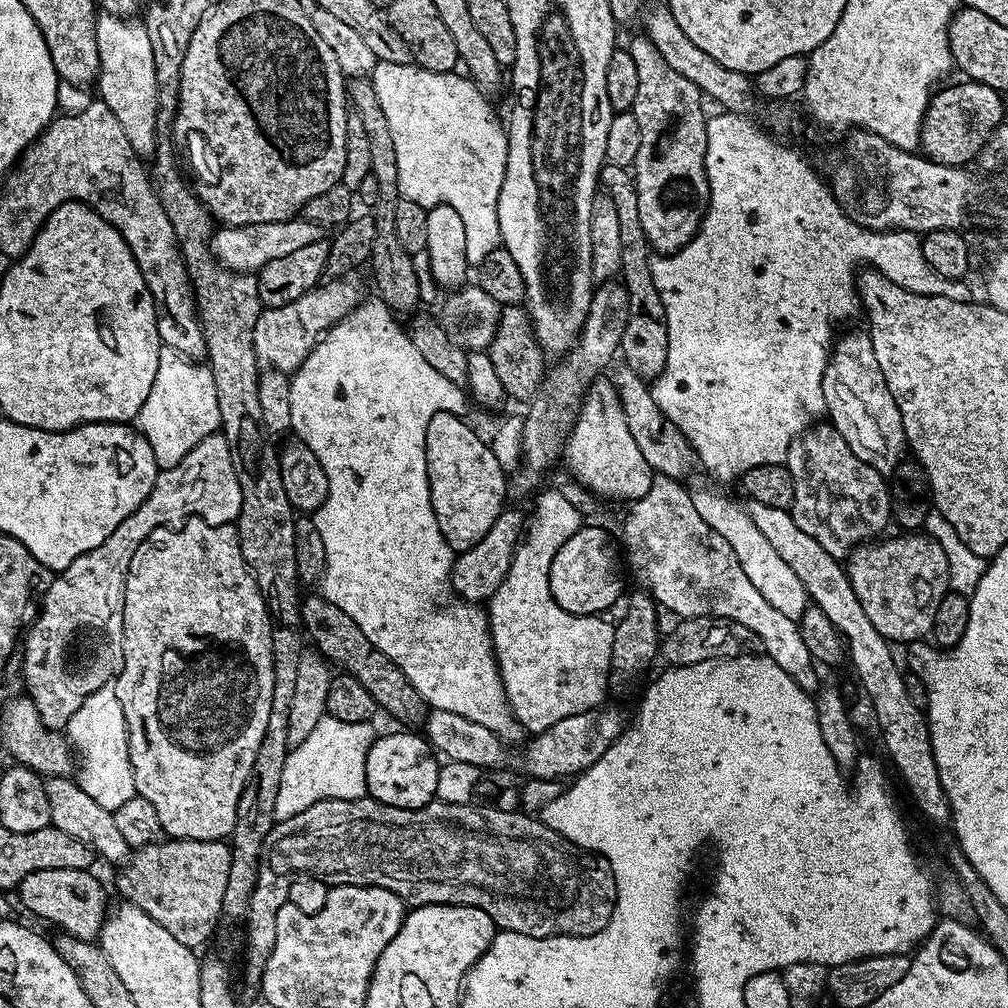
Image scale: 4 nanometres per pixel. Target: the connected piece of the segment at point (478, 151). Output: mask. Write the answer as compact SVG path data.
M379 62L370 73L378 105L386 114L391 137L394 138L398 166L398 190L401 197L429 209L449 204L462 214L466 226L466 258L469 265L479 265L500 244L498 226L498 196L506 174L508 161L508 134L503 123L496 121L488 105L485 89L475 80L459 71L432 73L415 63Z

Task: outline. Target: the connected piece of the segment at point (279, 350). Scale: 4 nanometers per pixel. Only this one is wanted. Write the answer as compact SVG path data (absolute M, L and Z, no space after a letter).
M349 274L337 280L328 280L315 288L311 288L302 298L294 298L294 302L286 302L286 306L274 306L273 308L264 308L261 311L258 322L254 326L254 350L256 359L260 361L265 369L273 372L283 372L291 374L299 370L302 362L314 350L316 341L333 328L338 321L346 318L366 299L364 293L364 280L360 274Z

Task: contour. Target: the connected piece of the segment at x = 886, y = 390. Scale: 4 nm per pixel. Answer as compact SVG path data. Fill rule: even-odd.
M867 331L848 332L840 341L839 340L840 337L831 345L828 365L822 374L822 398L824 399L827 419L830 421L832 427L838 430L838 434L842 434L842 438L846 438L846 446L850 446L850 450L854 450L854 454L858 454L858 458L862 462L866 462L866 466L878 470L880 475L885 478L891 477L892 473L895 472L897 466L902 463L906 456L906 441L904 439L904 427L902 426L902 414L894 402L894 394L890 394L890 386L886 386L886 378L882 378L882 366L878 366L878 357L874 354L872 339L868 336Z

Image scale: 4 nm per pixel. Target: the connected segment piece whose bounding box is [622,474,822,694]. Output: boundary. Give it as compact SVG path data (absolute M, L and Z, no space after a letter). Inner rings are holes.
M653 475L650 490L646 490L641 500L635 501L629 507L632 509L624 520L622 552L626 557L627 567L628 564L632 567L632 572L640 583L637 585L650 593L661 609L669 608L670 611L677 612L677 617L721 616L734 622L742 622L742 626L758 634L763 655L771 658L778 666L782 666L782 670L786 670L786 674L794 678L794 682L802 691L815 693L821 687L822 680L816 677L818 664L813 660L810 650L806 650L806 642L802 642L799 623L782 614L782 610L774 610L774 606L770 606L770 602L766 602L762 594L758 594L754 582L746 578L746 570L742 570L730 542L706 524L694 506L692 492L684 489L684 486L681 481L671 480L668 476Z

